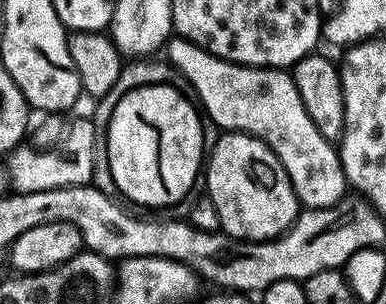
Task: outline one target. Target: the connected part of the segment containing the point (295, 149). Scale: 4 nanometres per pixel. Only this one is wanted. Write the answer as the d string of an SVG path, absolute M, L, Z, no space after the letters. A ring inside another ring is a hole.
M182 38L172 39L165 52L179 67L176 69L196 88L198 103L208 121L211 119L217 127L223 128L219 130L255 136L270 148L281 162L304 209L328 208L348 195L349 185L336 145L323 137L317 126L313 126L313 118L309 118L301 94L297 94L290 71L234 64Z

